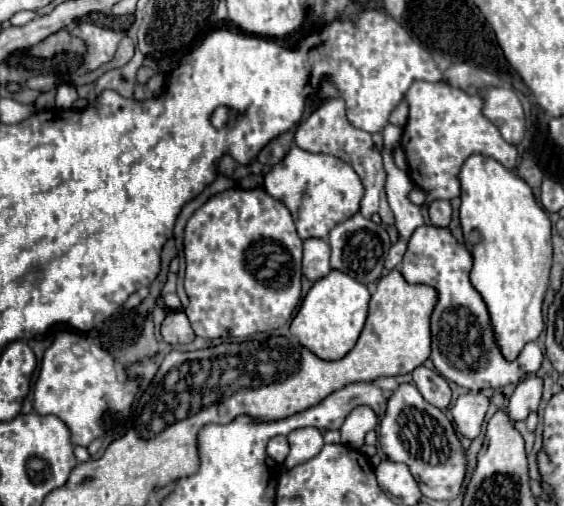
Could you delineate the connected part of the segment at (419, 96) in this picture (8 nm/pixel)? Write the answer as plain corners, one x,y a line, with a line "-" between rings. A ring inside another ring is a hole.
415,82
407,90
409,118
403,128
401,148
407,156
407,174
413,184
427,194
425,204
433,200
453,200
461,194
459,168
471,154
483,154
499,160
509,170
517,166
517,148
507,144
497,126
483,116
483,96
469,96
447,82

